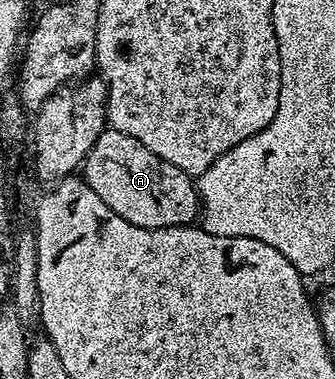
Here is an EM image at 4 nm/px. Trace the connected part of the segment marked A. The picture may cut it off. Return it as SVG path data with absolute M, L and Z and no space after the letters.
M104 129L83 159L81 178L117 217L145 229L186 227L196 222L201 211L196 180L145 149L129 133Z

